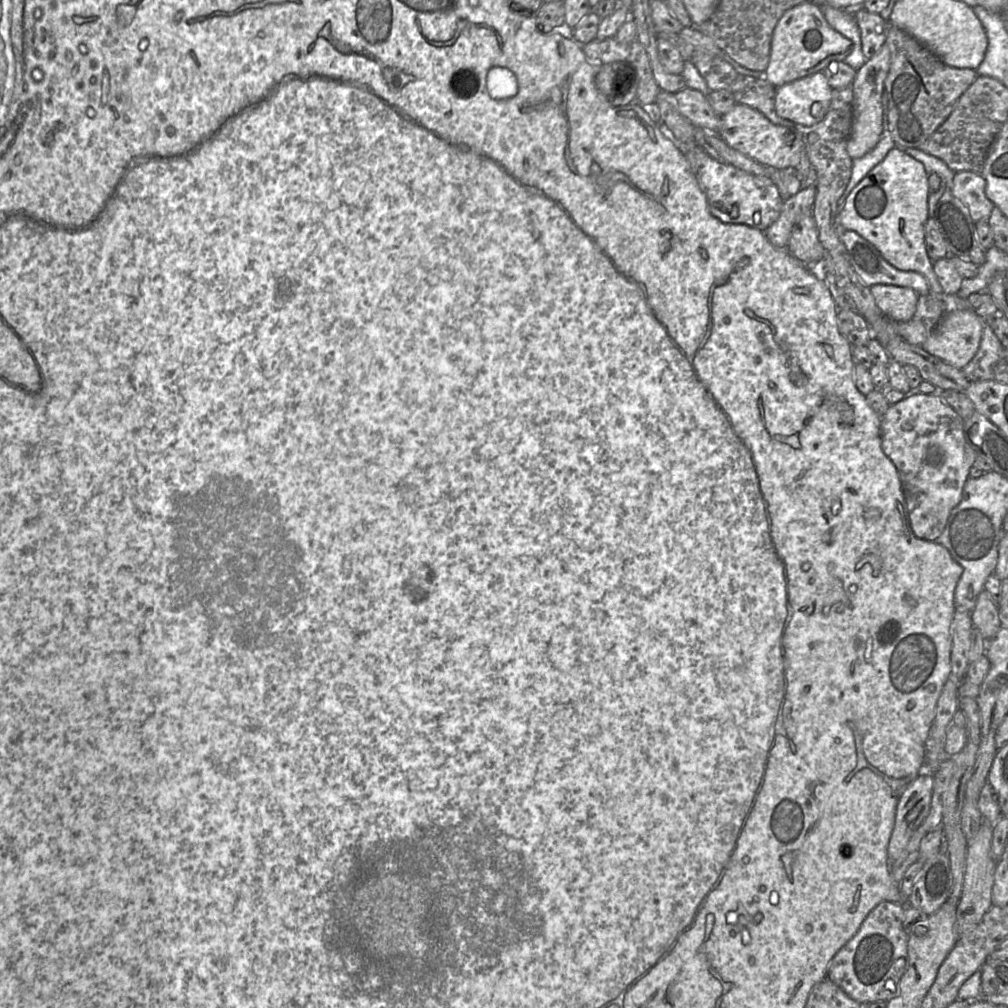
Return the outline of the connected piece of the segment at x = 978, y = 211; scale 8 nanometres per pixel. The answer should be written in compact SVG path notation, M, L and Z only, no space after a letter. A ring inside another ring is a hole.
M955 172L951 180L951 191L967 207L975 223L986 221L995 207L986 196L986 181L981 173Z

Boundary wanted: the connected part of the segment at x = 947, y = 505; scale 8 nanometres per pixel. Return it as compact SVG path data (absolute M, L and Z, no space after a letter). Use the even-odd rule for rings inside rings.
M912 391L911 393L906 394L901 401L890 405L886 413L881 417L882 449L885 455L893 462L898 471L905 502L907 504L907 513L909 515L911 530L914 535L920 539L936 541L936 539L943 532L952 509L956 507L961 501L965 482L968 477L970 477L970 468L974 465L975 459L977 457L976 451L974 451L974 449L965 439L963 426L964 419L962 419L961 416L959 416L958 413L942 399L938 392L935 394L924 394L919 391Z

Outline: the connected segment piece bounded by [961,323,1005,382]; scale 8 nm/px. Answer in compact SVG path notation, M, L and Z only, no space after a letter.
M985 323L977 353L961 370L972 381L994 380L994 366L1004 360L1004 347Z

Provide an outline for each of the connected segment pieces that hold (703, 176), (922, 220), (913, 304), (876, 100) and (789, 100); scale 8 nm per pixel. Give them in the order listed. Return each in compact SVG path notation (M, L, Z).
M699 146L683 149L683 152L706 195L709 211L713 216L724 223L744 224L762 232L778 219L783 199L772 181L720 162Z
M895 146L886 157L874 167L851 191L843 208L837 215L837 223L848 230L855 231L872 243L884 259L902 271L914 271L923 275L929 285L929 293L944 295L933 269L933 261L926 250L925 224L928 220L928 198L931 193L928 173L923 164Z
M875 284L870 291L879 309L895 322L909 321L917 308L919 294L908 287Z
M886 43L878 53L867 60L857 71L851 84L853 91L853 121L851 134L847 144L847 152L852 159L863 157L878 143L883 131L882 94L884 81L890 68L890 51Z
M822 71L775 88L777 115L796 125L814 126L825 117L829 109L832 88Z

